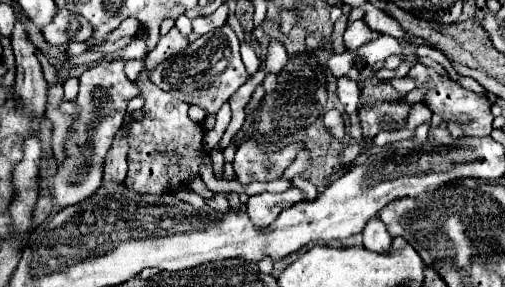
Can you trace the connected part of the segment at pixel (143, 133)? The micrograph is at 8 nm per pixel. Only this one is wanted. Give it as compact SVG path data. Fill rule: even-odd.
M172 27L166 35L160 37L158 45L145 57L145 68L136 79L136 85L140 89L138 97L144 99L144 107L142 107L142 119L134 119L130 115L130 123L128 123L126 141L130 145L130 149L128 149L128 167L130 169L126 175L126 187L130 187L132 191L136 191L140 195L154 195L156 197L156 195L176 193L180 189L190 189L190 185L196 179L200 179L200 165L204 163L204 129L202 129L202 125L188 117L188 107L190 107L188 103L170 97L170 93L158 89L154 83L150 83L149 79L152 68L173 55L178 55L186 47L188 47L188 39L184 35L180 35L180 31L176 27Z

